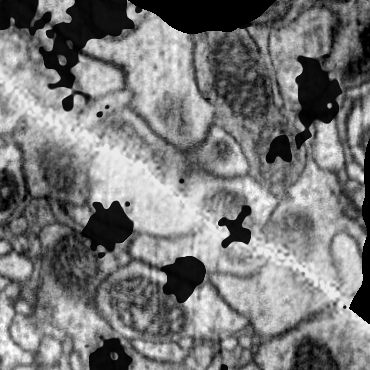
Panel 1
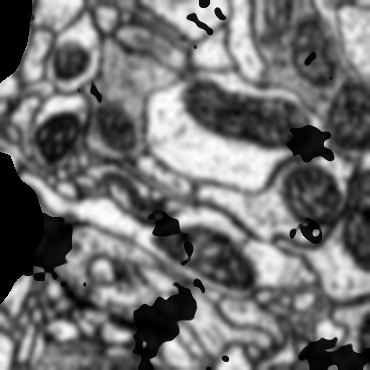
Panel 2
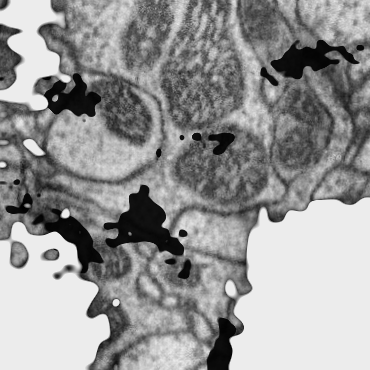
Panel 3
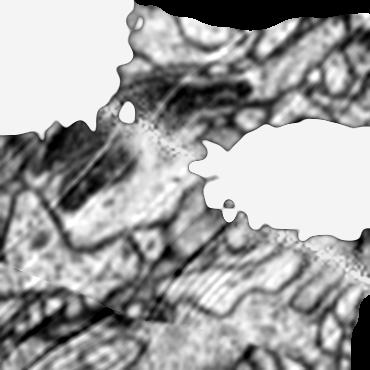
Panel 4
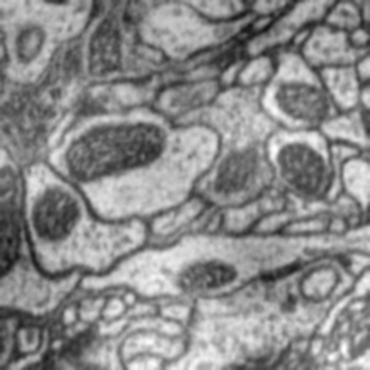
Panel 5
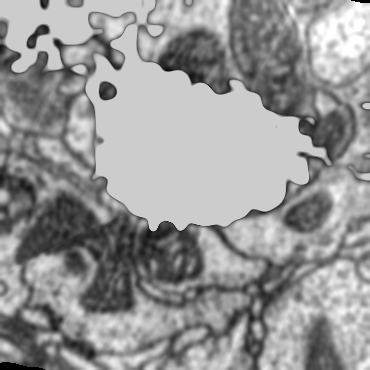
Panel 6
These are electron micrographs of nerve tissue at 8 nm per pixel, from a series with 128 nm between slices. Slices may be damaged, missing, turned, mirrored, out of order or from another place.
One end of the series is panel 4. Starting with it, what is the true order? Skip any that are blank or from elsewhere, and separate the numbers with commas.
4, 5, 2, 1, 6, 3

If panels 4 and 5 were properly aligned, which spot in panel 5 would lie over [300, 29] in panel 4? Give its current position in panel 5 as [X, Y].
[287, 2]

